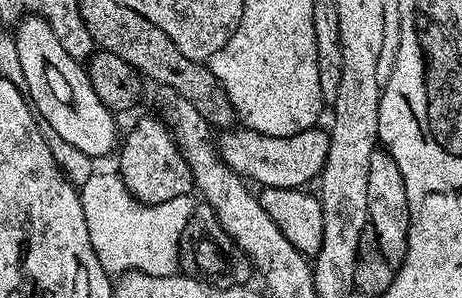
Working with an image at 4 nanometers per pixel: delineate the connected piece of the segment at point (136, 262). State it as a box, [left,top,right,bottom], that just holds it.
[81,173,196,277]

